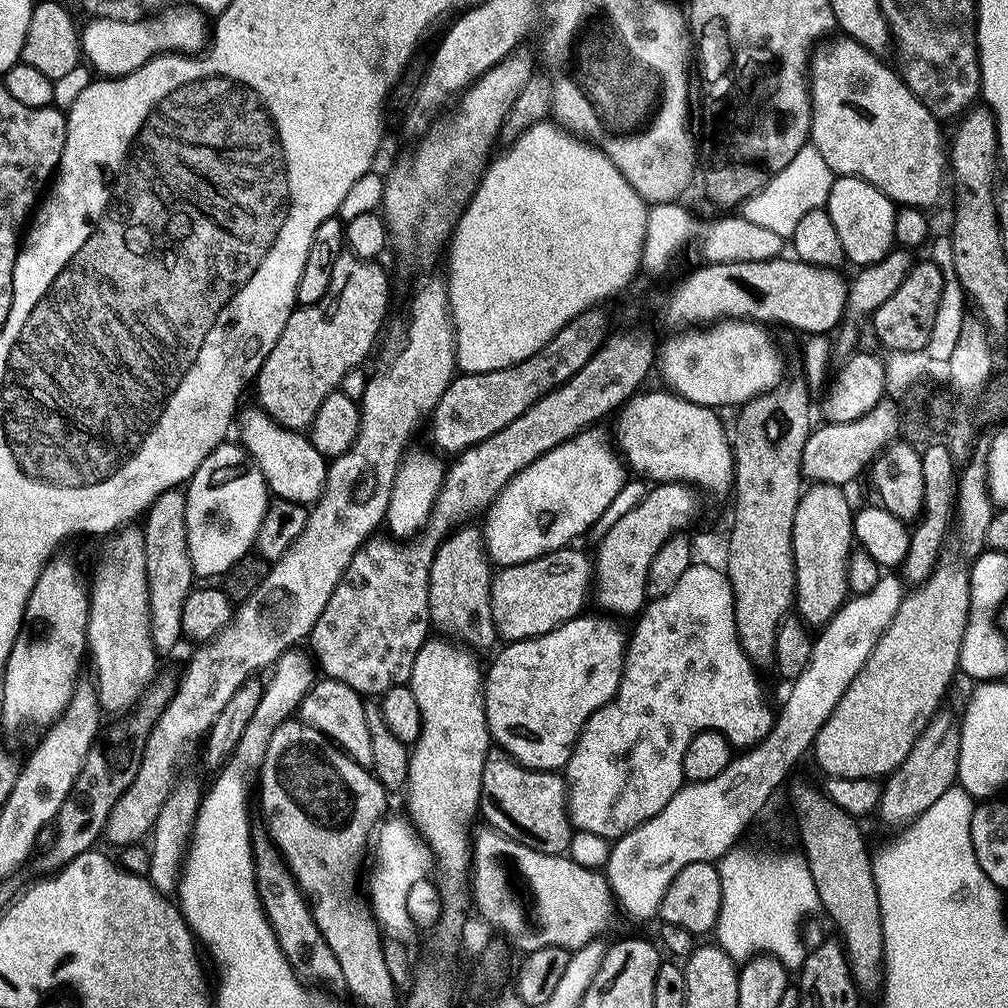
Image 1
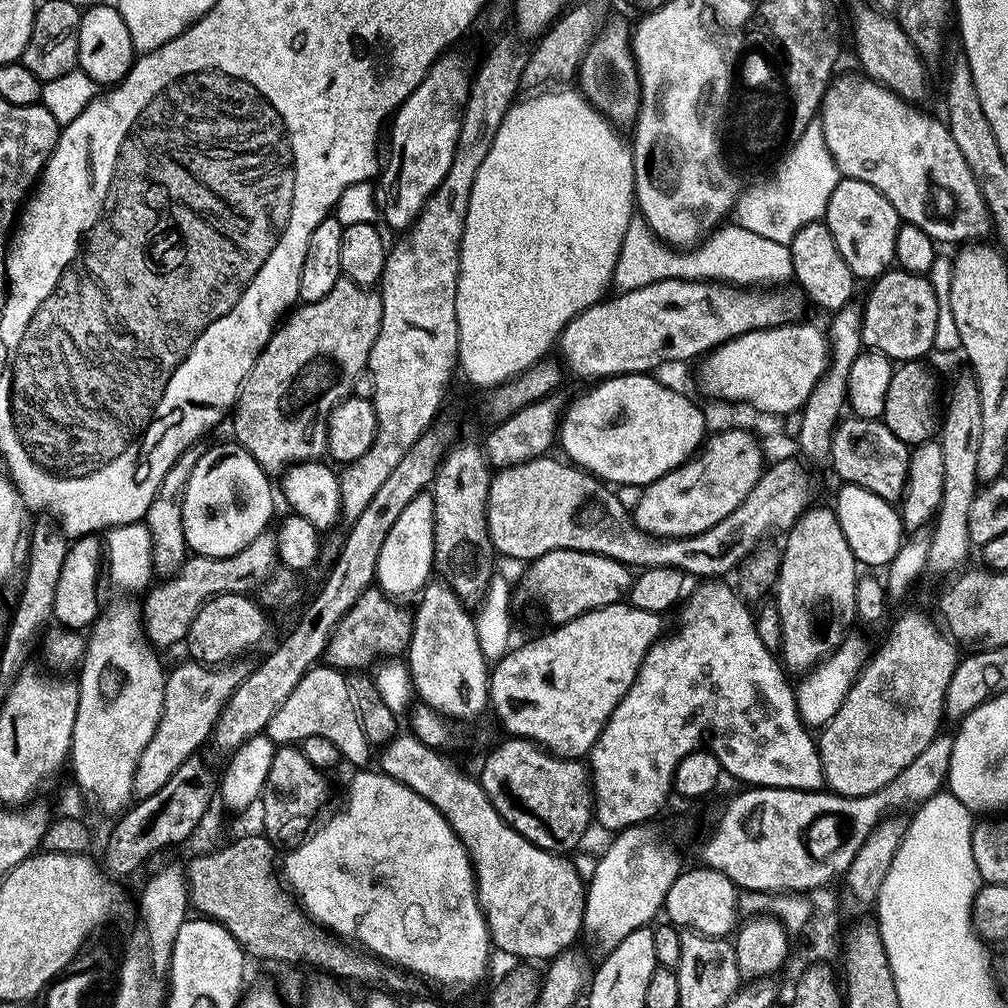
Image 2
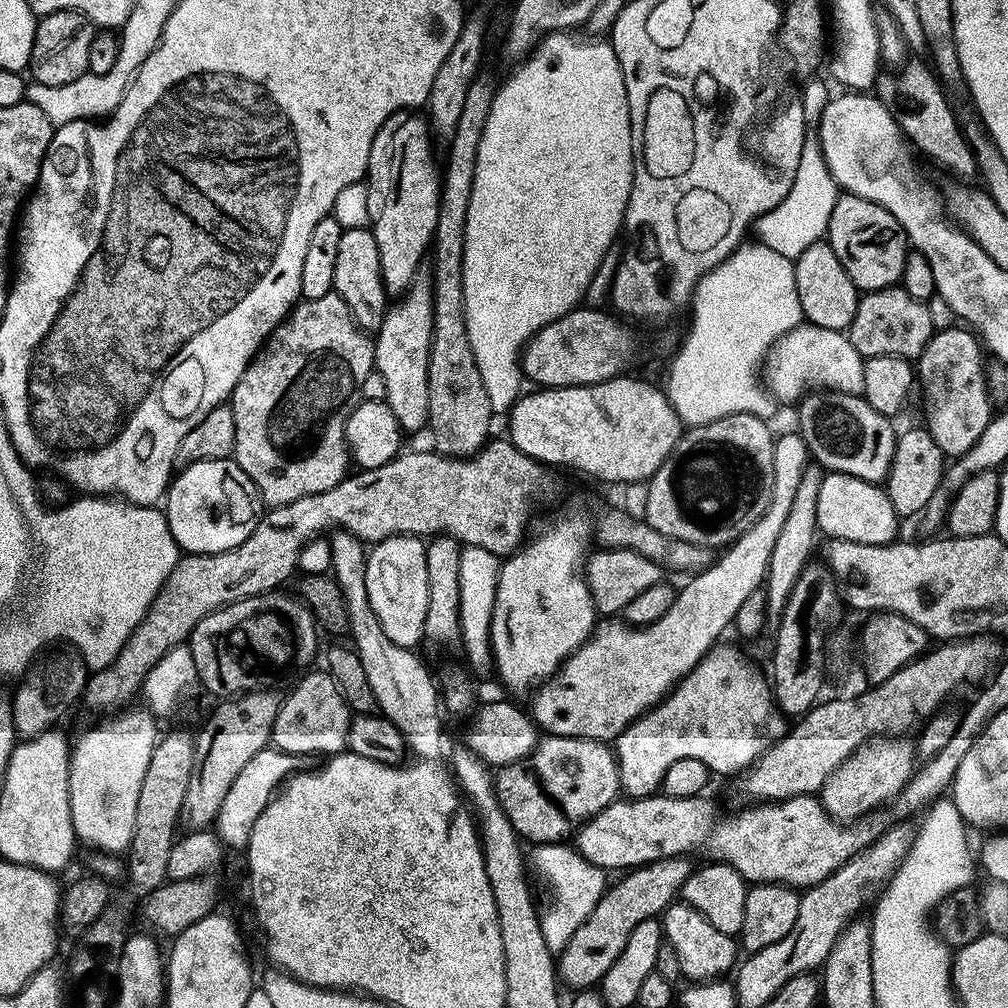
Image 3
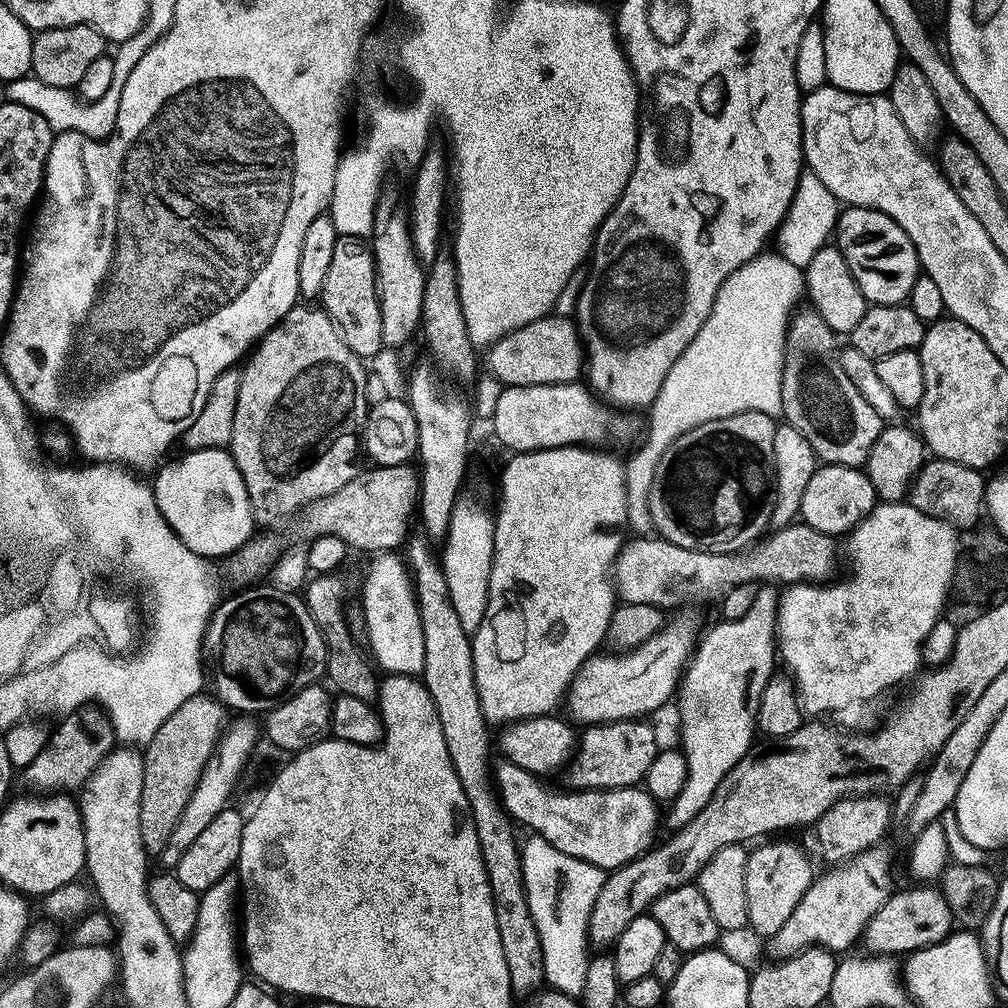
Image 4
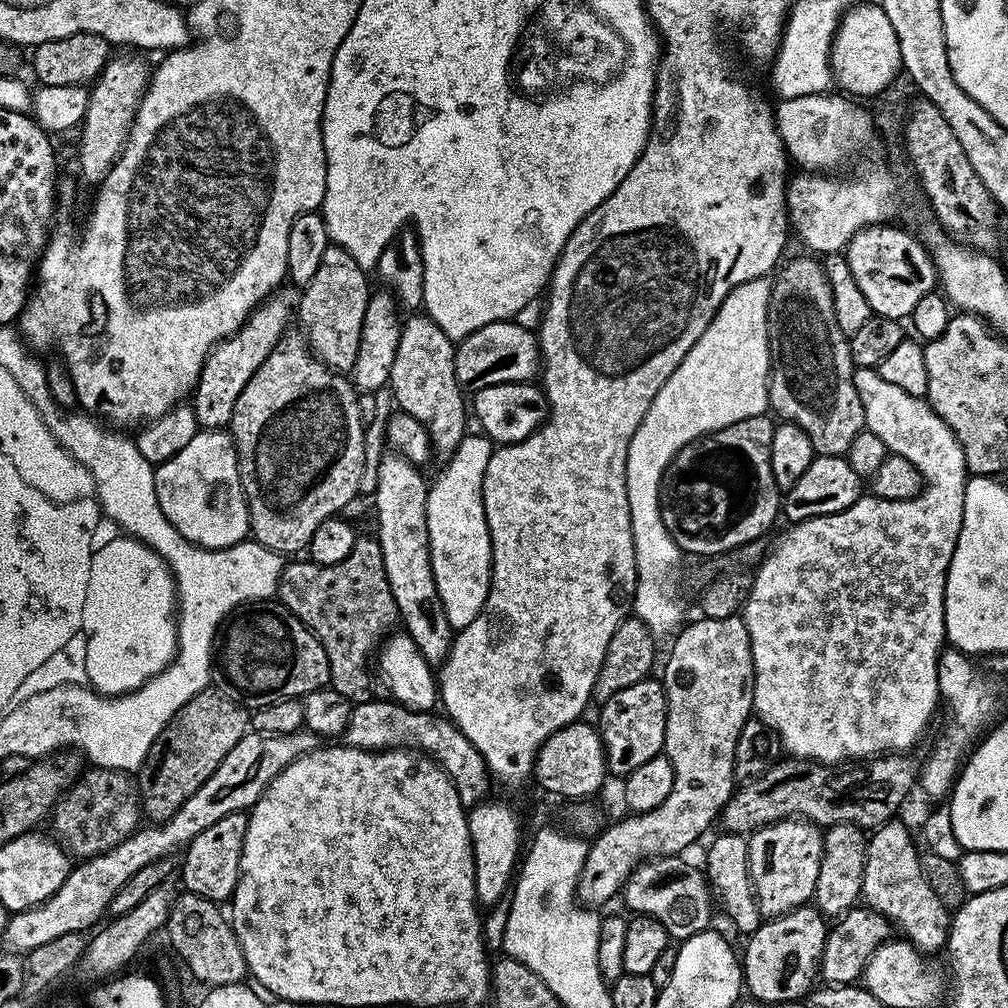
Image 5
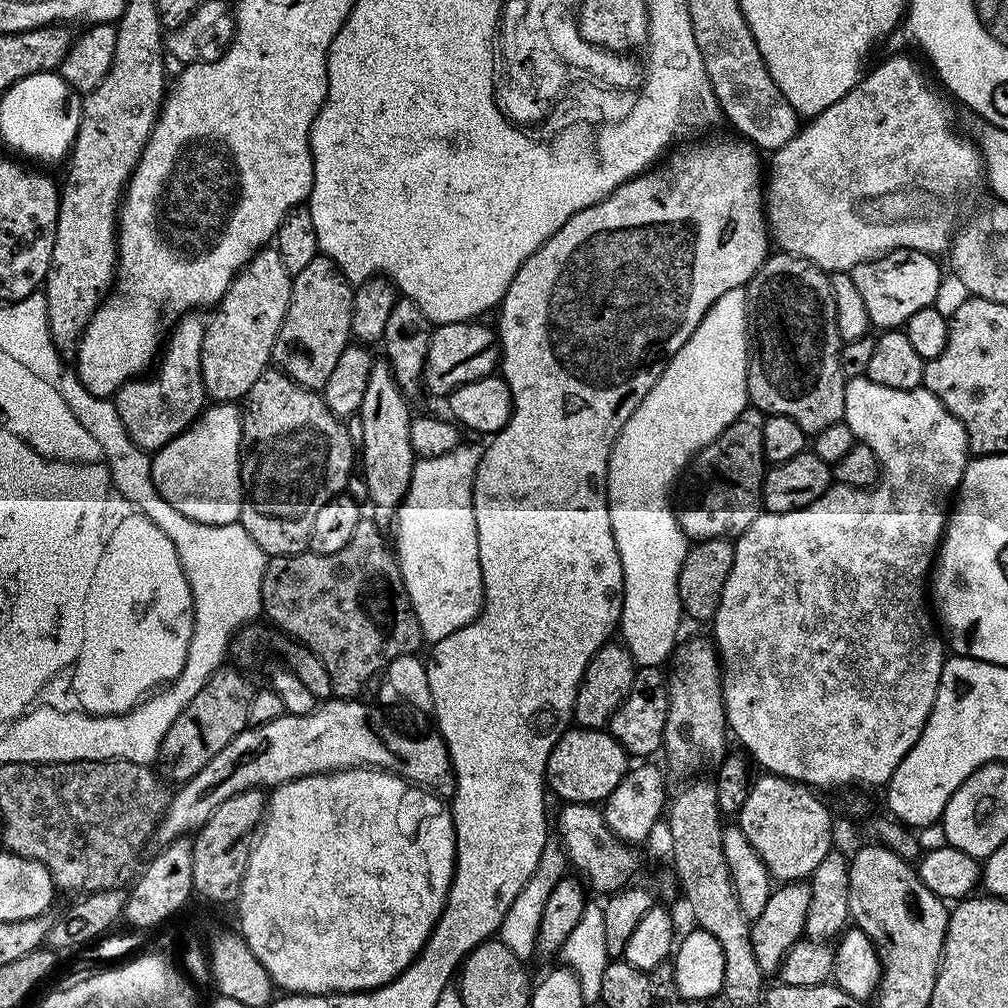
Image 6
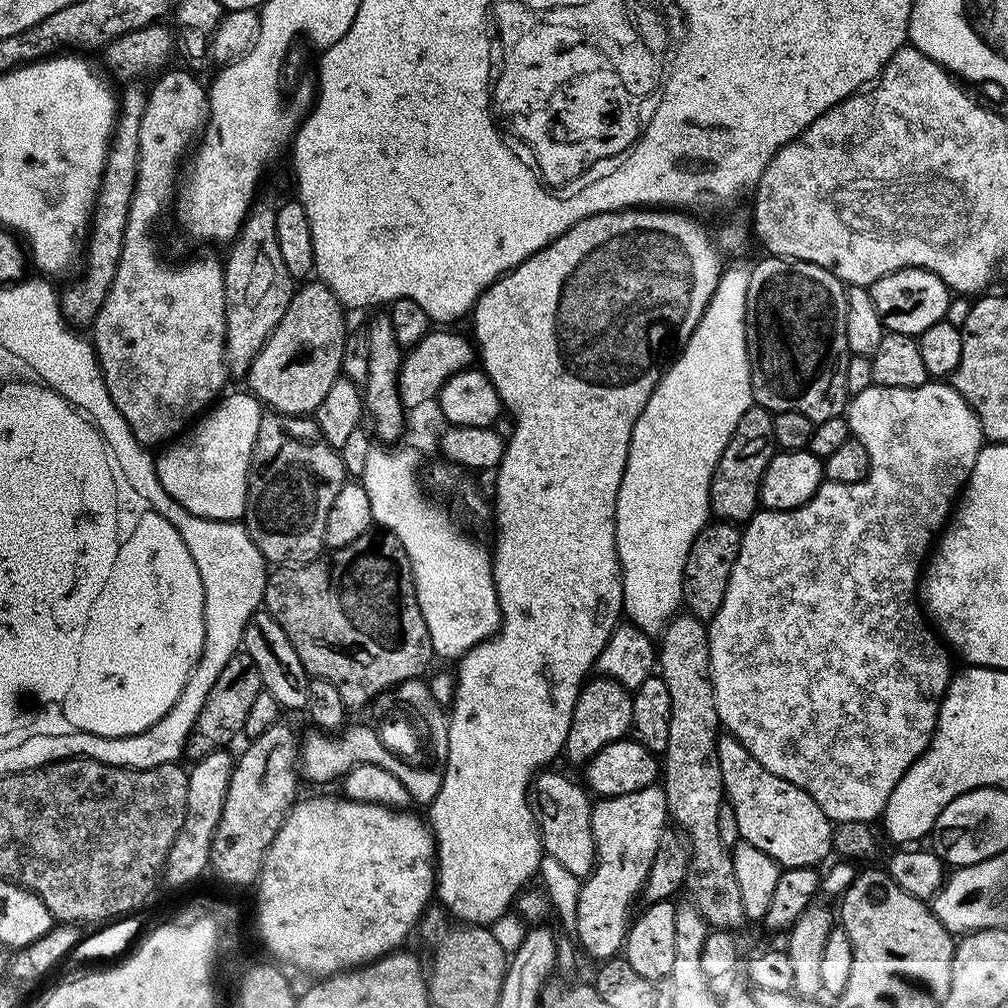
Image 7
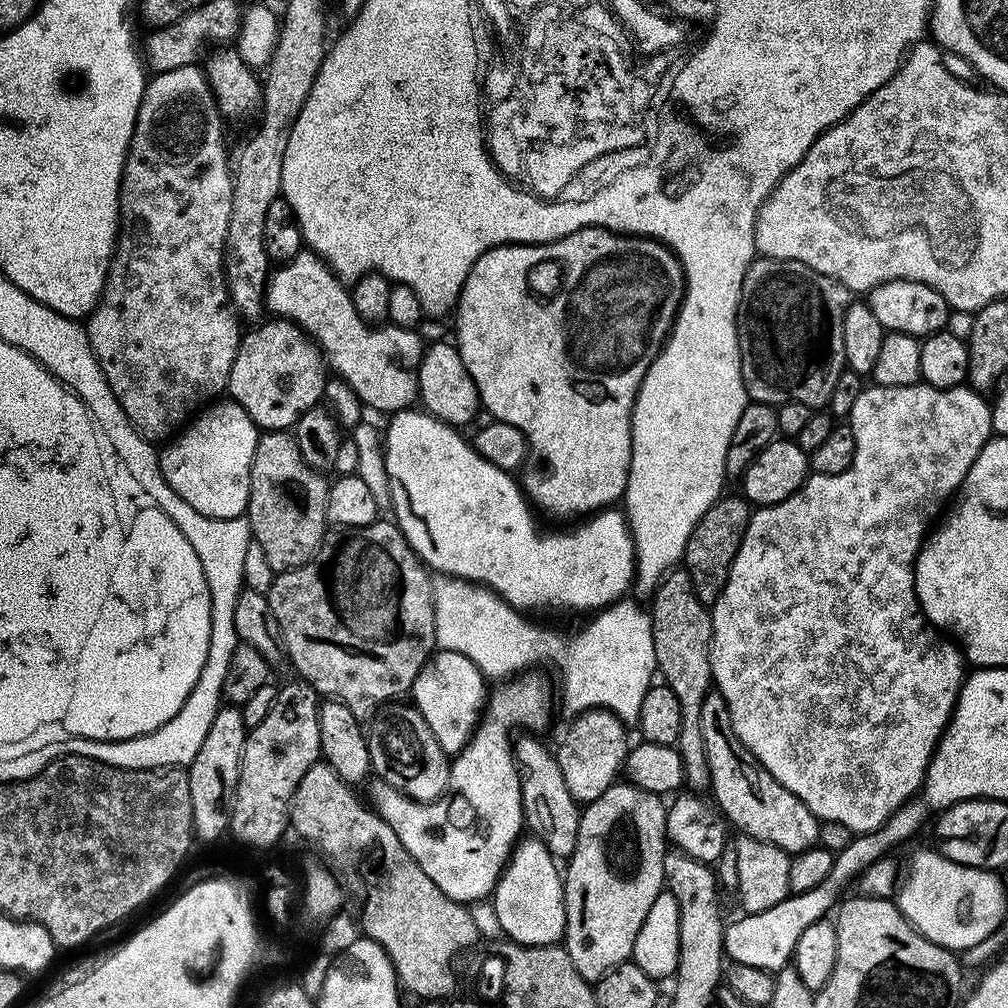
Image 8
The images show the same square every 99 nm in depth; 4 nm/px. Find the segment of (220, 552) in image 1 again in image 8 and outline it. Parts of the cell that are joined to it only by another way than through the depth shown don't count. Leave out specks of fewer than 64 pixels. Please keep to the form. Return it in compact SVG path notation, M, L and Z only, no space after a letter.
M221 399L205 407L175 439L165 443L159 449L162 474L169 483L170 489L174 490L183 501L190 502L194 509L198 510L198 514L206 514L210 518L244 516L248 510L251 462L254 458L257 439L258 429L250 418L250 414L246 414L246 410L242 410L242 406L238 406L235 400Z

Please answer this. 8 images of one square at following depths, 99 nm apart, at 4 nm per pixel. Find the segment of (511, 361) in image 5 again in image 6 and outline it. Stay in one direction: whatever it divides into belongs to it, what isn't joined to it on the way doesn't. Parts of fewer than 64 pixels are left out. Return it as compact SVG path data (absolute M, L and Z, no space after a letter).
M484 322L462 324L441 324L433 331L426 366L424 367L423 387L436 396L447 397L461 384L469 384L483 376L493 375L500 362L498 336Z

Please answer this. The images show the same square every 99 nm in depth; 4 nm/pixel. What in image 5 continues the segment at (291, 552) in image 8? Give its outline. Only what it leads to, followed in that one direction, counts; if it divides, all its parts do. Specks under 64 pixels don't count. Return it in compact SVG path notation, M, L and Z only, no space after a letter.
M285 334L277 342L276 348L273 350L272 353L269 354L269 357L266 358L266 360L262 362L260 366L258 366L257 372L246 383L246 388L242 390L242 393L240 393L240 396L238 396L238 400L236 400L236 404L233 410L233 416L231 421L229 422L228 428L232 434L232 439L235 440L236 442L236 458L237 460L240 461L240 484L244 488L244 496L247 499L248 518L250 521L250 532L251 532L251 535L254 537L256 543L260 545L261 549L268 551L268 548L269 548L269 550L272 552L296 552L292 554L303 553L305 549L307 549L308 543L310 542L310 538L314 534L314 530L318 530L318 526L322 526L322 522L324 520L329 520L330 517L343 513L342 511L343 508L346 507L347 504L350 503L351 500L355 498L356 494L360 490L360 483L362 483L364 480L364 426L362 424L364 423L364 417L362 416L361 410L360 410L359 393L355 392L349 380L344 376L347 376L347 375L341 374L339 371L329 368L328 365L325 364L323 360L316 357L314 355L313 349L309 347L309 345L306 343L305 337L303 340L303 338L300 336L292 336L292 334Z

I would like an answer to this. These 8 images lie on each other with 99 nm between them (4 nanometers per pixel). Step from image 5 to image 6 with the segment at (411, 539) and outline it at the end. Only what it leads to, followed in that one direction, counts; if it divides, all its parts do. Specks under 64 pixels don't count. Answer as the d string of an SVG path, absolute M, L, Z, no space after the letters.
M387 359L375 361L370 370L370 382L366 384L366 395L358 413L358 433L363 437L358 448L358 460L364 463L364 484L368 487L368 496L380 508L395 510L399 508L408 493L412 481L412 467L418 459L410 442L410 426L413 409L408 409L409 397L398 386L396 375L392 372Z

